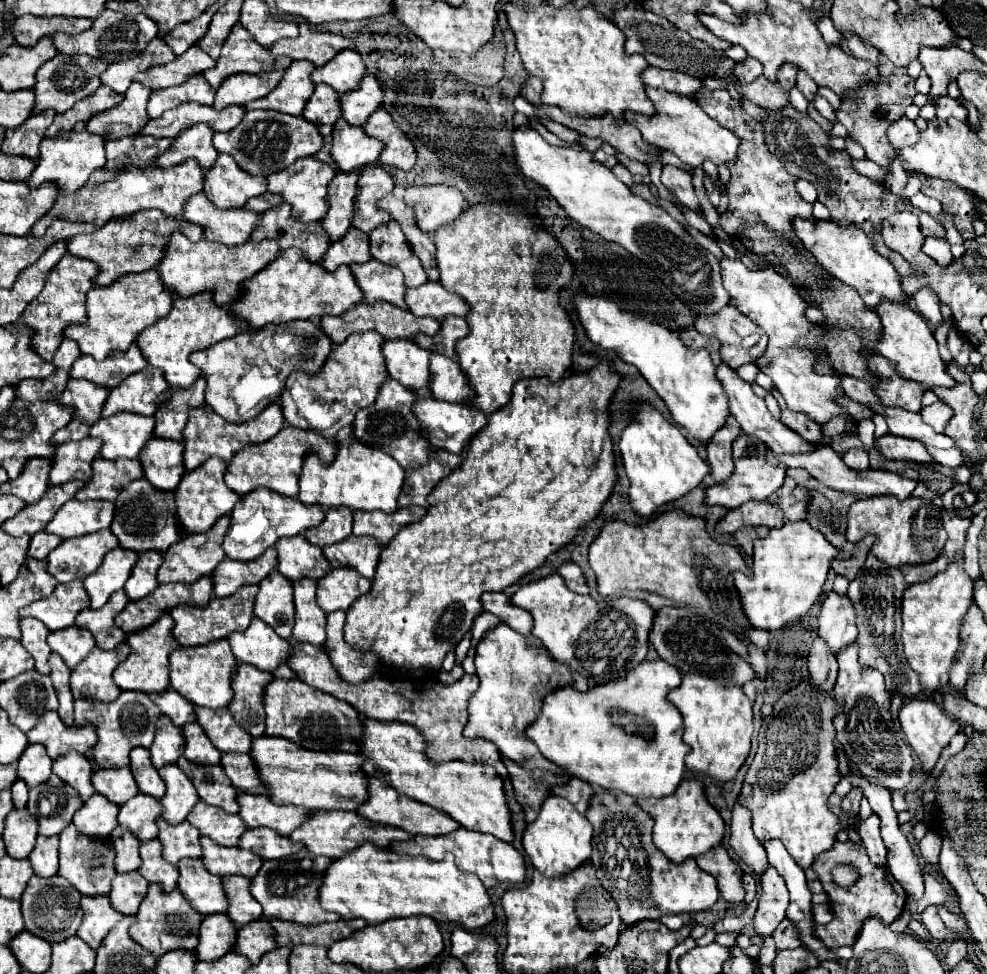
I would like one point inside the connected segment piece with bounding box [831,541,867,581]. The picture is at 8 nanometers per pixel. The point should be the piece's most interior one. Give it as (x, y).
(848, 567)

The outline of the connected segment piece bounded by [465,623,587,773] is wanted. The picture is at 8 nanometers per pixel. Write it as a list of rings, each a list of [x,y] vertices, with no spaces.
[[[495,625],[477,645],[475,667],[479,675],[479,689],[469,701],[469,721],[465,725],[465,737],[483,737],[493,741],[499,753],[517,761],[525,769],[547,769],[553,773],[567,773],[549,759],[525,737],[525,727],[539,715],[543,695],[565,685],[573,685],[579,691],[587,689],[587,679],[573,673],[567,665],[553,661],[549,653],[537,653],[535,647],[523,645],[523,635],[509,629],[509,625]]]

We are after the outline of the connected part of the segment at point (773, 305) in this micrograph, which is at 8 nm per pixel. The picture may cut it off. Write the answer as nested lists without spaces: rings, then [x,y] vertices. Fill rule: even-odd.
[[[723,257],[719,265],[721,265],[723,287],[735,301],[735,307],[753,321],[757,321],[757,325],[769,337],[765,355],[761,355],[755,363],[765,375],[773,379],[773,385],[779,389],[789,409],[807,413],[817,423],[825,423],[835,415],[847,415],[843,407],[833,403],[833,397],[841,393],[839,381],[829,375],[823,377],[815,375],[811,369],[811,365],[815,363],[813,353],[803,343],[799,343],[799,341],[817,343],[823,335],[819,325],[809,323],[803,317],[807,301],[801,297],[797,285],[789,277],[775,273],[775,269],[769,269],[767,265],[759,265],[759,269],[747,269],[741,259],[729,259],[729,257]]]

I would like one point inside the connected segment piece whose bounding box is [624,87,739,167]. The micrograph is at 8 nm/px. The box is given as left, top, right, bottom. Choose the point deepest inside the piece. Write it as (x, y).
(680, 126)

